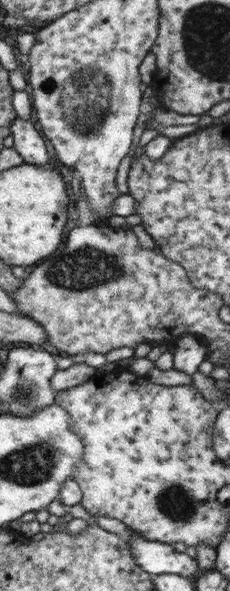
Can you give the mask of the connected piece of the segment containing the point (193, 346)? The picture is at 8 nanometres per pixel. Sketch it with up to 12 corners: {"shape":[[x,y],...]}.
{"shape":[[189,334],[176,340],[172,367],[192,375],[206,357]]}

